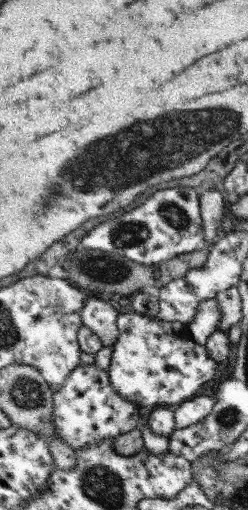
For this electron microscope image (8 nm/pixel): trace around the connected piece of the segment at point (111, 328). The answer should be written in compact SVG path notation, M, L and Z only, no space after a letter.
M93 296L86 301L82 310L82 324L89 327L104 342L104 347L113 347L118 341L120 330L118 329L118 318L120 313L109 305L109 302L102 301Z

